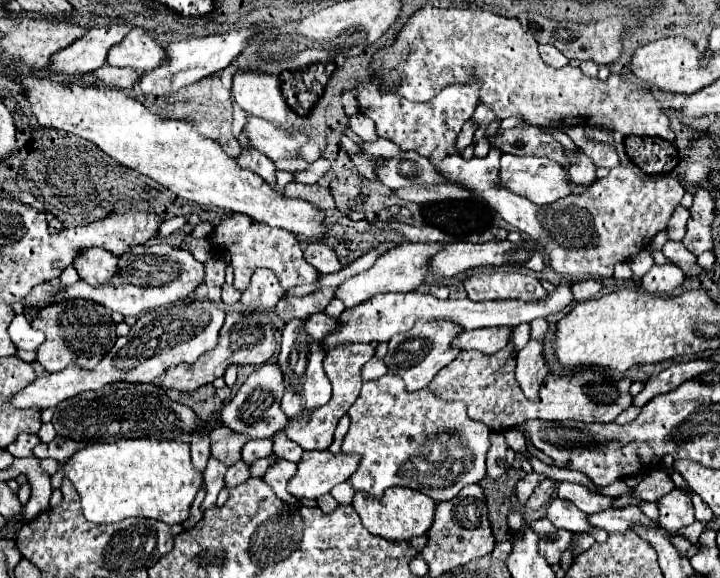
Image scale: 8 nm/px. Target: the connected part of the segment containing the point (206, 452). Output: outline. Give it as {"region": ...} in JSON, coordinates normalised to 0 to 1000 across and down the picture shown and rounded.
{"region":[[[269,747],[264,754],[264,772],[267,772],[267,803],[281,820],[286,813],[289,792],[292,792],[292,761],[289,758],[278,758],[275,747]]]}

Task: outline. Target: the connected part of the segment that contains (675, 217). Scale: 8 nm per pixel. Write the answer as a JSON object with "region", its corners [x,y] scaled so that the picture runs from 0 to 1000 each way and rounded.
{"region":[[[942,356],[939,363],[936,363],[936,370],[933,370],[933,377],[931,377],[931,384],[928,384],[928,408],[931,408],[931,415],[947,415],[950,412],[950,405],[953,405],[953,384],[956,384],[956,363],[953,360],[947,360],[947,356]]]}

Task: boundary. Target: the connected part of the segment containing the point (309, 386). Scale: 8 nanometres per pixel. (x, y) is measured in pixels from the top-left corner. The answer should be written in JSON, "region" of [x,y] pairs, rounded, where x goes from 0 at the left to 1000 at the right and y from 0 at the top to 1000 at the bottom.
{"region":[[[408,550],[408,557],[397,561],[392,571],[392,606],[386,612],[386,633],[394,651],[394,689],[392,689],[392,713],[400,720],[400,727],[408,727],[411,720],[419,720],[422,713],[436,713],[447,706],[458,692],[458,657],[453,654],[453,644],[447,637],[447,623],[453,616],[453,606],[442,599],[442,588],[425,585],[425,578],[417,574],[419,550]]]}

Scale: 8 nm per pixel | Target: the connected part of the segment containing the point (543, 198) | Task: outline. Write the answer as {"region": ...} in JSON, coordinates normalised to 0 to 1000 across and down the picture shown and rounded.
{"region":[[[700,266],[694,318],[742,353],[764,353],[792,336],[789,304],[764,273],[725,273]]]}

